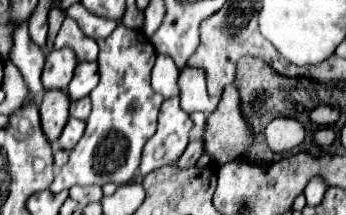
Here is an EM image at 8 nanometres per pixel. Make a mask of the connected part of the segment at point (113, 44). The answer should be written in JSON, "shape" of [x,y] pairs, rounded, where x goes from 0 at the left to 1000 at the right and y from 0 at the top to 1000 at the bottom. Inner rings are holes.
{"shape":[[[344,112],[315,177],[303,177],[280,205],[286,205],[280,298],[286,298],[292,372],[286,372],[280,409],[257,437],[263,474],[269,474],[269,512],[263,512],[263,540],[251,558],[251,595],[246,595],[240,642],[205,698],[199,753],[165,800],[153,856],[142,865],[147,893],[199,884],[217,856],[228,856],[228,865],[263,865],[263,856],[298,865],[303,847],[332,847],[338,865],[350,865],[350,856],[379,847],[390,800],[402,791],[413,679],[425,670],[425,651],[454,605],[454,521],[460,521],[471,456],[465,456],[465,437],[448,437],[436,409],[436,316],[448,298],[448,223],[442,223],[436,186],[413,149],[390,149],[390,140],[373,140],[355,112]]]}

